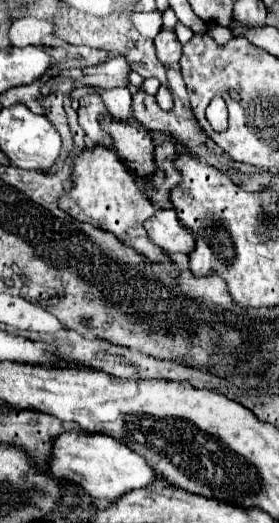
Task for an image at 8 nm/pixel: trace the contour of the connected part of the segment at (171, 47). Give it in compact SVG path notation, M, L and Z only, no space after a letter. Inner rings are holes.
M160 31L154 39L154 45L156 45L156 55L160 59L160 63L164 67L170 67L170 69L176 69L180 71L180 55L182 55L182 45L178 43L174 31Z

